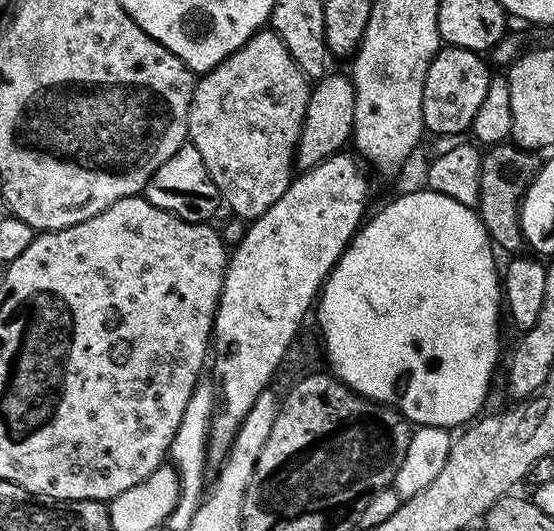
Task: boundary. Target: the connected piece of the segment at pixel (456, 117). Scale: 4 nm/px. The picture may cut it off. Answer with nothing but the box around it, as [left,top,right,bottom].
[422,44,494,136]

